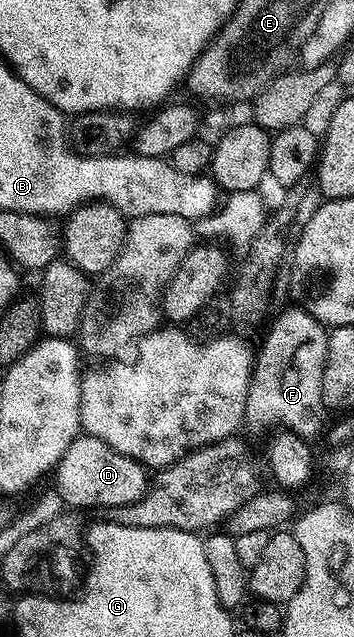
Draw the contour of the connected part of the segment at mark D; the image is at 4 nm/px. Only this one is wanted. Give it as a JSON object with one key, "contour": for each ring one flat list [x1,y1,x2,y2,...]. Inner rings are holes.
{"contour":[[86,433,79,434,69,445,69,449,65,449,59,463,53,468,54,475,54,491,63,498,64,504,71,509,123,507,140,499,149,486,148,468,125,457,125,453,117,453,117,449,105,445,105,441]]}

